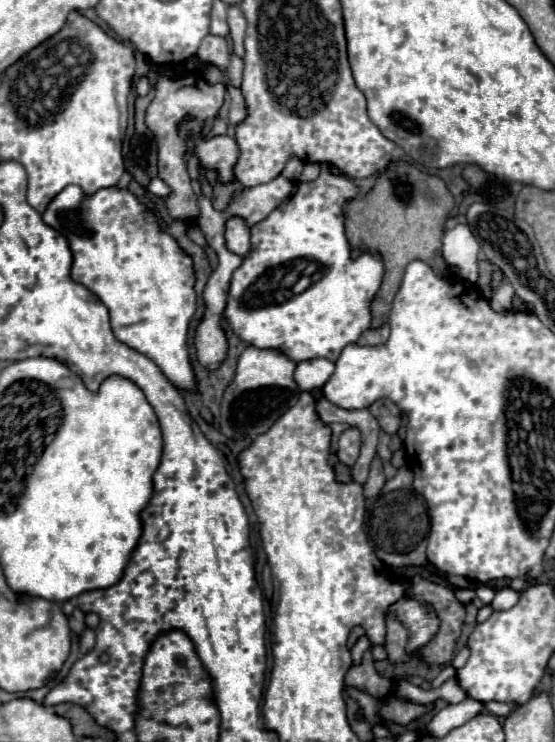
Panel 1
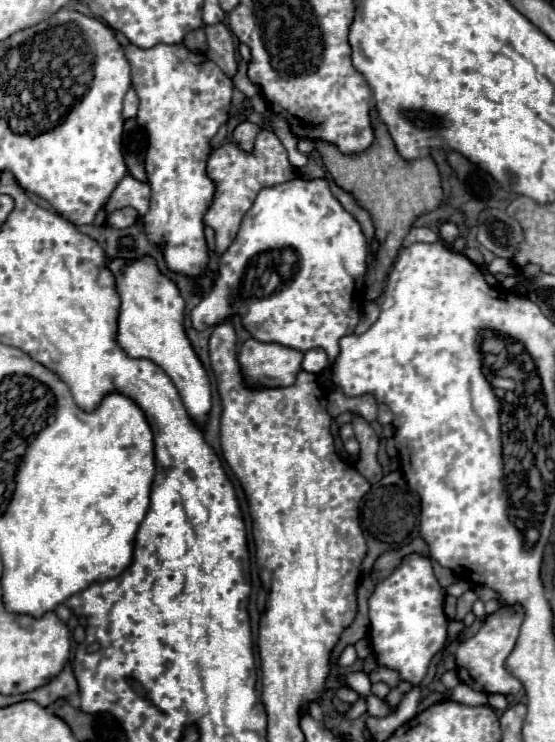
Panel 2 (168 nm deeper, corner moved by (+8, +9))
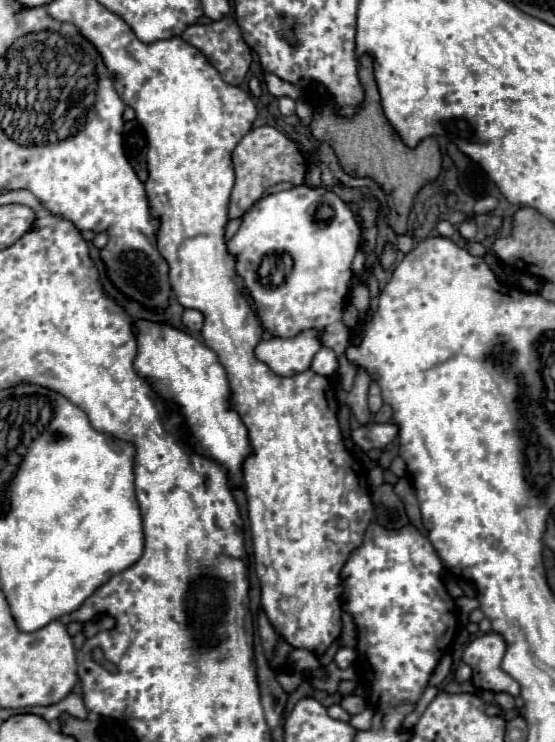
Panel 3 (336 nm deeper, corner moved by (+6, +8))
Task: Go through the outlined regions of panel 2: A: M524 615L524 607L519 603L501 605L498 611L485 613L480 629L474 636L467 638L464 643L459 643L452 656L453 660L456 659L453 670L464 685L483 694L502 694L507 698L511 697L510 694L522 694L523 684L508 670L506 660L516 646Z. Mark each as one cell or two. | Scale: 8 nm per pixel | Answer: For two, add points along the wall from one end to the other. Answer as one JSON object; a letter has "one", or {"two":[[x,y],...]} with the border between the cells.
{"A":"one"}

